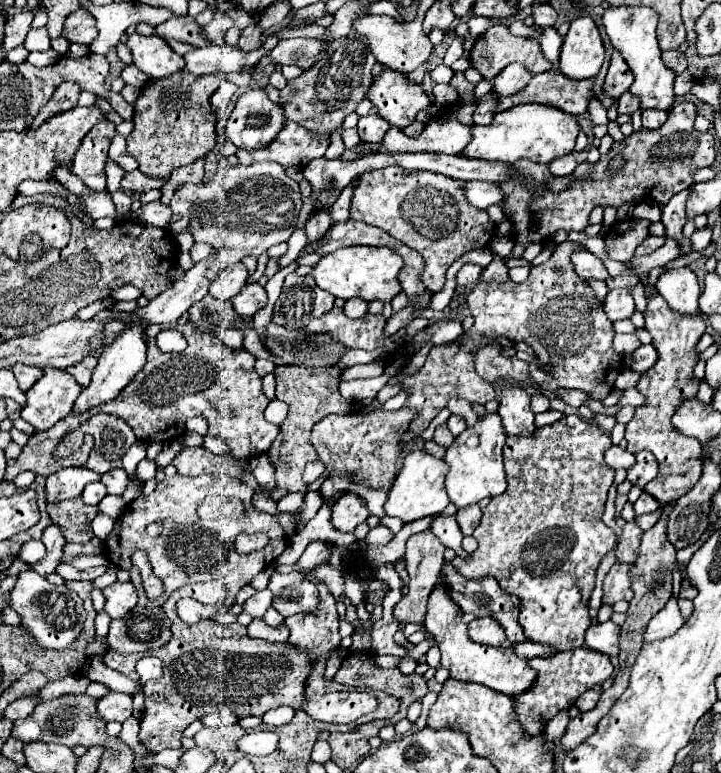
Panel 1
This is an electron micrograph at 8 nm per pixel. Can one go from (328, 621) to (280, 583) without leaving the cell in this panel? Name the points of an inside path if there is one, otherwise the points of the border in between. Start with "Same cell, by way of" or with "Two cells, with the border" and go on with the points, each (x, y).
Two cells, with the border (284, 618), (294, 616), (295, 614), (312, 614), (318, 611), (320, 604), (319, 591), (317, 585), (307, 575)

